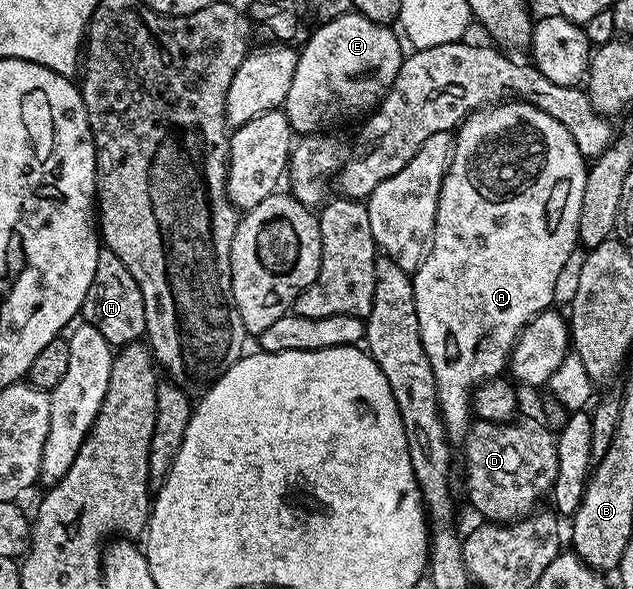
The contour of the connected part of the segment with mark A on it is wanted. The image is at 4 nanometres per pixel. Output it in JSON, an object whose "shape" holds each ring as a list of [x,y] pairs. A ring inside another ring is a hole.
{"shape":[[[505,101],[490,107],[481,107],[472,112],[460,124],[454,135],[452,144],[452,159],[448,163],[448,172],[444,175],[442,189],[438,197],[438,213],[434,221],[432,241],[428,245],[428,253],[420,263],[420,268],[411,276],[414,291],[414,305],[417,306],[418,329],[421,333],[421,343],[426,357],[429,358],[430,369],[433,370],[437,385],[437,401],[440,402],[441,420],[444,422],[445,433],[453,444],[460,445],[466,436],[468,428],[474,422],[474,404],[472,393],[487,379],[494,379],[505,374],[510,363],[512,347],[523,331],[524,326],[535,315],[553,306],[552,298],[556,295],[556,286],[560,283],[560,274],[572,255],[572,250],[578,247],[579,215],[582,213],[583,190],[586,187],[589,168],[586,166],[584,154],[574,145],[574,137],[550,113],[538,109],[529,103]]]}

